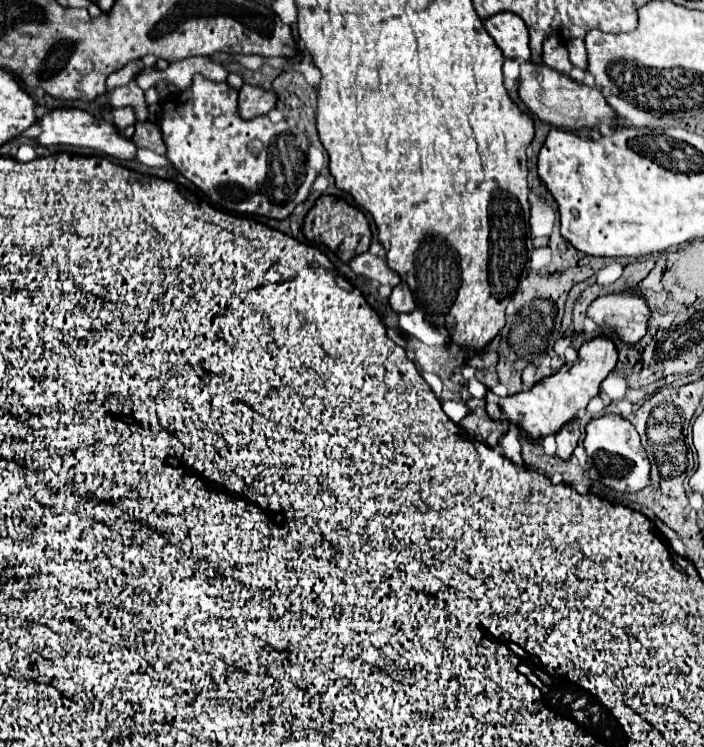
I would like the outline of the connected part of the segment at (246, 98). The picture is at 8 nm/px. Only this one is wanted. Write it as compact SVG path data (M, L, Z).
M244 85L238 93L238 115L242 119L252 119L266 115L270 109L274 109L276 95L272 91L262 91L262 87Z

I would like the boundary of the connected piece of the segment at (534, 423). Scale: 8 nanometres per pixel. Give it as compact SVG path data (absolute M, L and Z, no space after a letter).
M596 337L578 349L578 359L572 365L566 363L558 373L542 379L532 389L520 391L510 397L498 397L492 391L488 391L486 411L496 421L516 423L518 429L524 431L526 437L532 441L556 435L568 421L576 419L578 411L584 409L592 397L598 395L600 383L614 369L616 361L618 353L614 349L614 343L608 337Z

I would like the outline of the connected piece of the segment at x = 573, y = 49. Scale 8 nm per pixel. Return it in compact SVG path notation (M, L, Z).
M570 41L568 51L570 51L570 61L574 63L574 67L586 71L588 69L588 55L584 49L584 41Z

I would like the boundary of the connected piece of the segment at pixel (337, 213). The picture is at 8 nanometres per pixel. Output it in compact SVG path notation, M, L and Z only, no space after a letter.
M322 195L314 203L314 207L308 211L308 215L304 219L302 231L304 231L306 239L324 243L326 247L330 247L344 263L350 263L356 255L362 255L364 251L368 251L370 239L372 239L372 231L370 231L370 225L368 225L368 219L364 217L364 213L360 209L348 205L344 199L332 197L332 195Z

